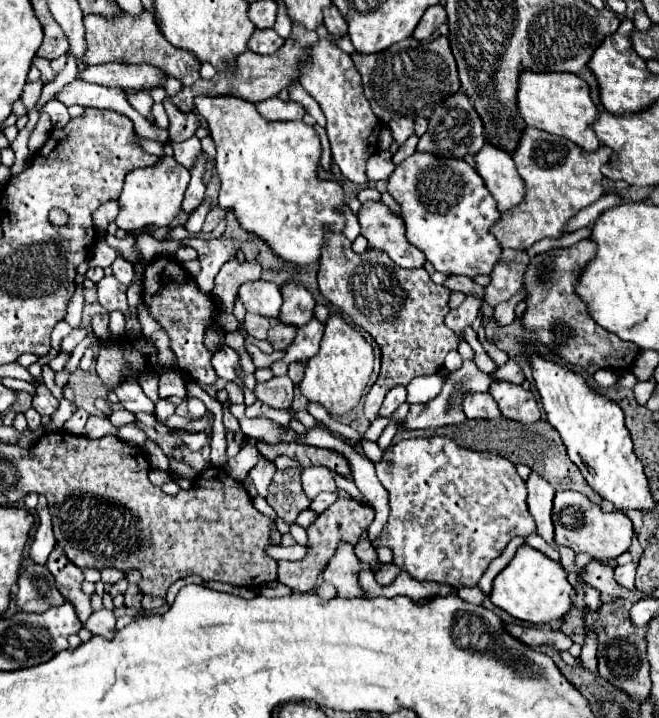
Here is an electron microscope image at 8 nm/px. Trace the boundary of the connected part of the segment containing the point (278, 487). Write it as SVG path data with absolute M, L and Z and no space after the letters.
M293 467L276 470L267 494L267 504L281 516L289 526L295 523L300 512L309 508L311 500L307 498L301 486L301 472Z

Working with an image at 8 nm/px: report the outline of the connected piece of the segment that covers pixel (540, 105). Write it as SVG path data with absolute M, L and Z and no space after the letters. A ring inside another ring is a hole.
M521 70L519 88L517 88L517 108L527 126L569 138L587 152L599 148L599 140L591 128L593 118L597 116L597 108L589 96L589 88L585 86L585 80L581 80L577 74Z

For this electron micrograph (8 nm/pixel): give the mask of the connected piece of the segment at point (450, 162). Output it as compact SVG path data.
M413 152L389 176L387 192L401 206L401 216L407 226L407 240L425 254L437 272L463 274L473 278L479 274L489 274L493 270L493 262L497 262L501 248L495 236L489 234L489 228L495 220L499 220L499 210L493 196L489 196L489 190L485 188L481 176L477 176L477 170L465 160L439 158L429 152Z

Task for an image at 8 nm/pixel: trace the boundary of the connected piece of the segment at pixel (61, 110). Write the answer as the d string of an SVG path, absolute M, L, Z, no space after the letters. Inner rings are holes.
M49 100L45 106L43 106L43 112L47 112L51 116L51 122L55 128L65 128L67 122L71 120L67 108L59 102L59 100Z

